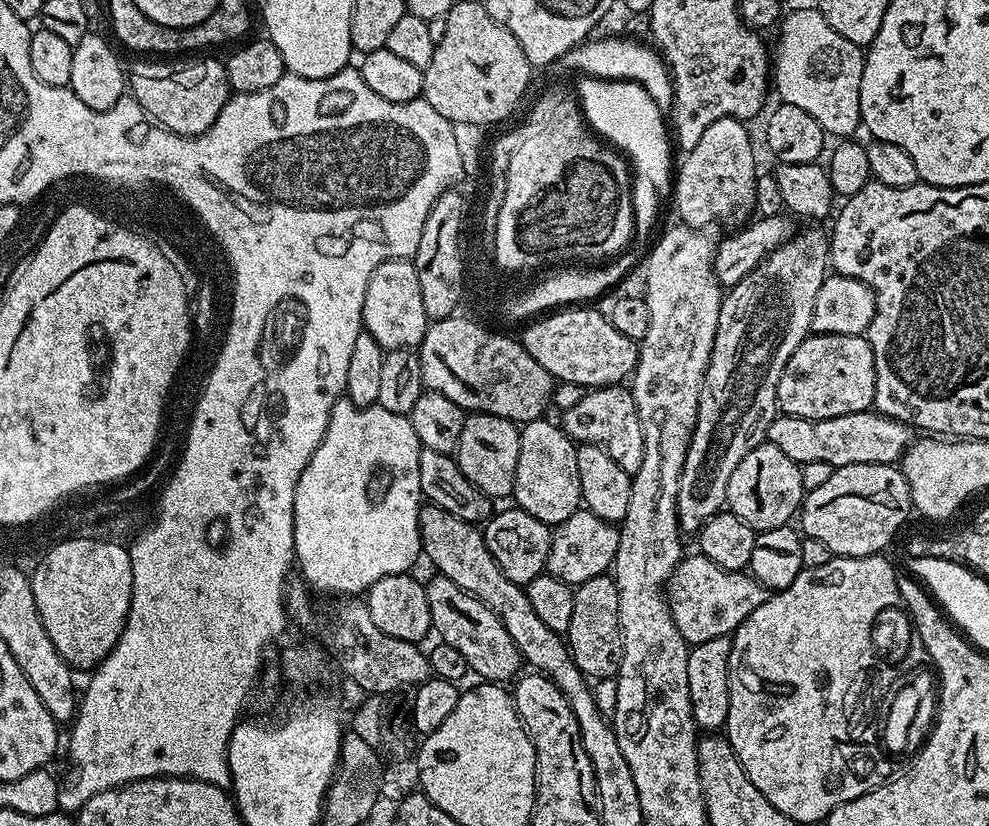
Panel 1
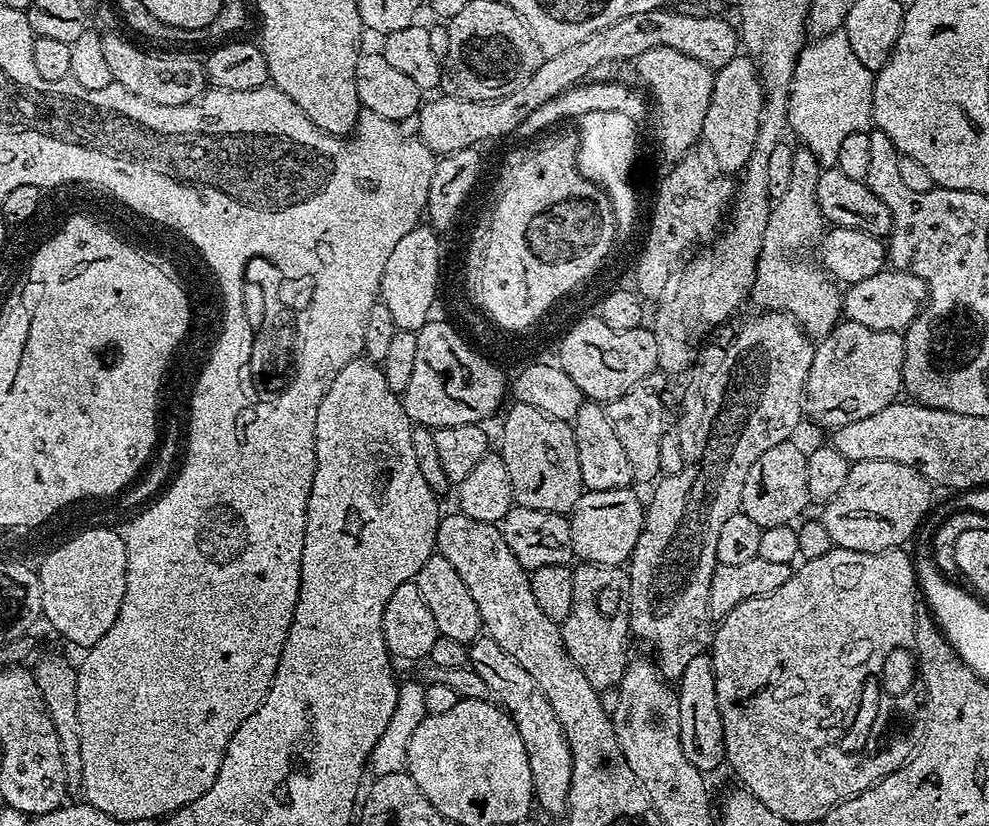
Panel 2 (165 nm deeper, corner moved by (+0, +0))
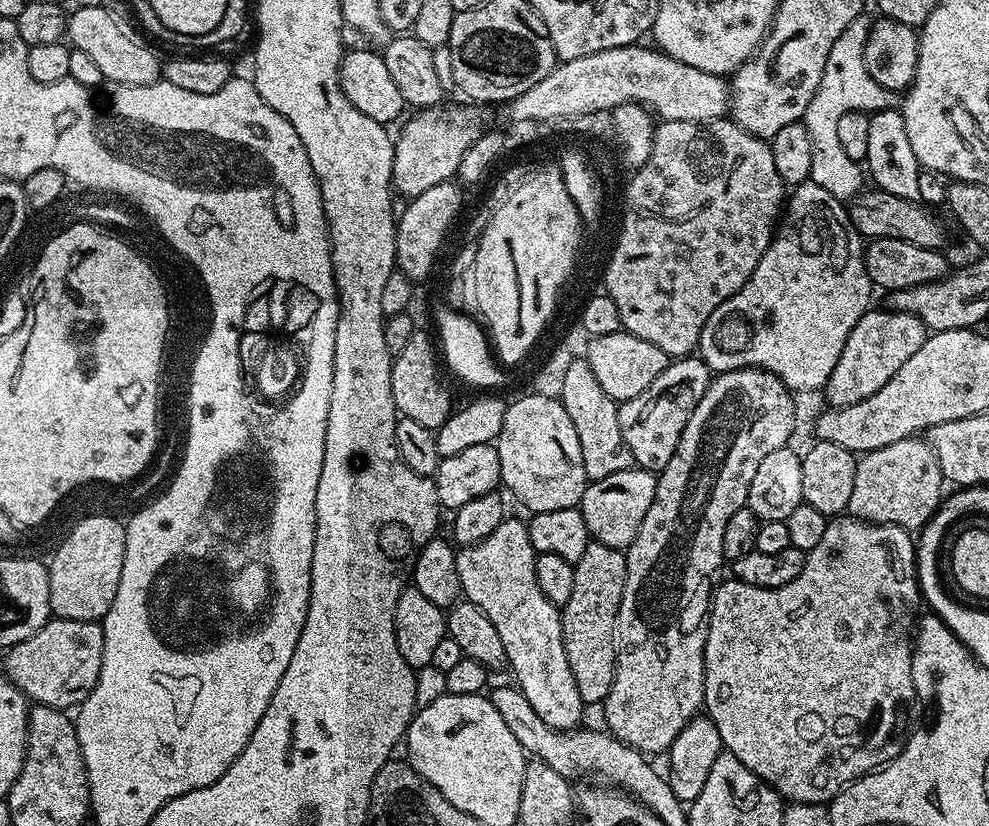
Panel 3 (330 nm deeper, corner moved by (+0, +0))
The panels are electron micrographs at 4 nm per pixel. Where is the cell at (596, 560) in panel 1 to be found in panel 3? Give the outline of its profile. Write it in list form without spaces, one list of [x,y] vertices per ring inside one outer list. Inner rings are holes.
[[[639,466],[618,470],[618,474],[610,474],[610,478],[591,481],[578,505],[582,518],[586,518],[589,537],[595,543],[626,550],[642,526],[642,518],[646,518],[650,502],[654,502],[655,489],[656,476]]]

